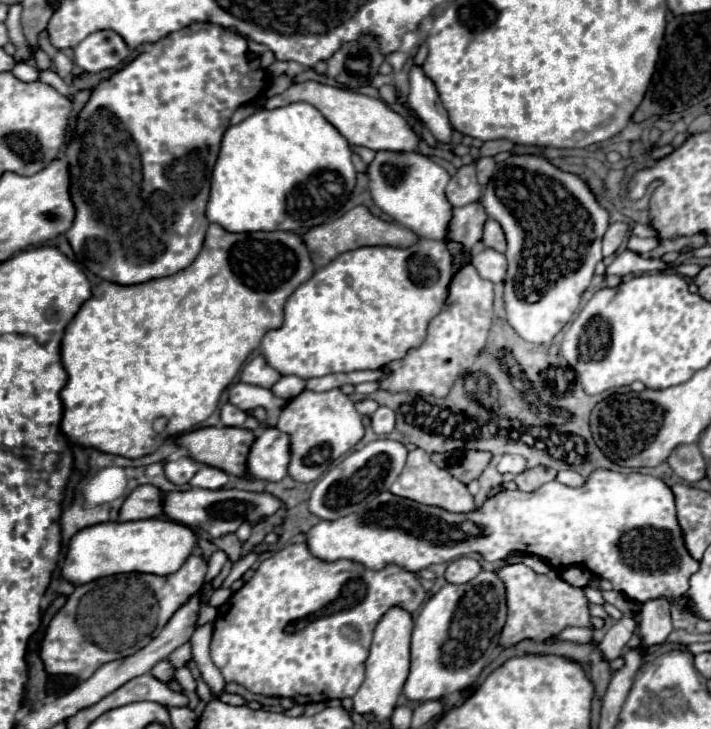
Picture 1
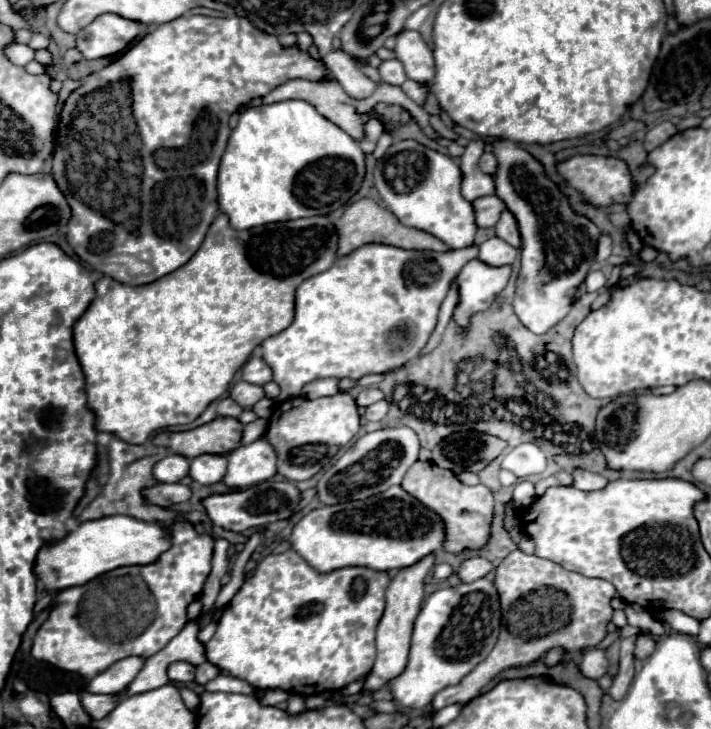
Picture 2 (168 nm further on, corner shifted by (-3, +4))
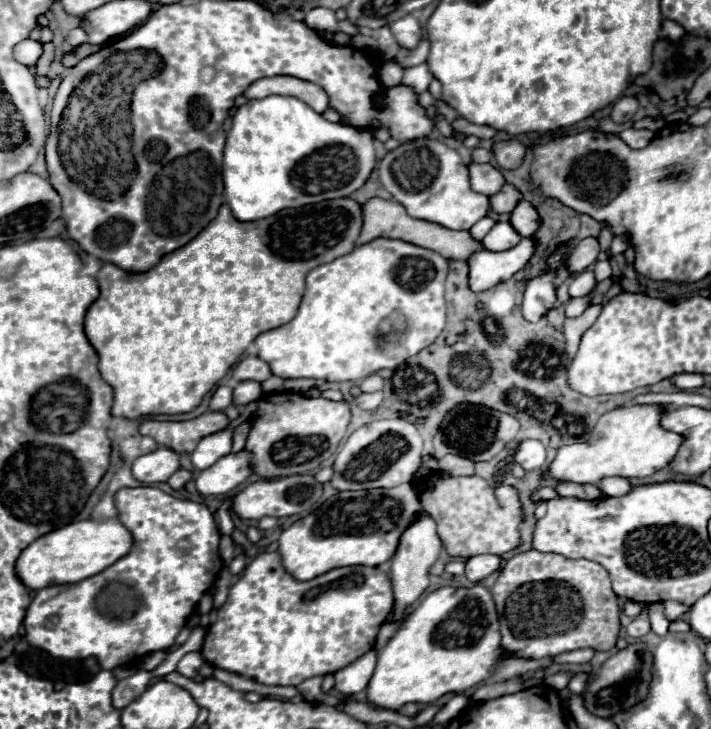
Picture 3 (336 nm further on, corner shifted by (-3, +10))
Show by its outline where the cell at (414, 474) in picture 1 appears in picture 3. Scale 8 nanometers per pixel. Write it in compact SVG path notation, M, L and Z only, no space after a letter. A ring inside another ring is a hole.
M434 473L428 479L426 491L422 495L422 505L432 513L438 523L438 535L446 547L446 551L454 557L474 557L480 553L504 555L516 549L522 539L518 525L524 521L522 503L520 507L502 509L494 495L494 485L476 475L472 477L444 477Z

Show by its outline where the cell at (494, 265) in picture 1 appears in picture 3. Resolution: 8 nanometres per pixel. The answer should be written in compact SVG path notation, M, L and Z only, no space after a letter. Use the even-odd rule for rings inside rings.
M496 223L490 233L482 239L482 245L488 251L506 251L522 241L522 235L510 223Z

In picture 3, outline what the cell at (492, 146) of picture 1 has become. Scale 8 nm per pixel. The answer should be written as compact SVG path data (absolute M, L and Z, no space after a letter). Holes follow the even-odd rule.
M472 163L470 167L470 183L472 183L472 189L478 191L478 193L484 193L486 197L492 197L496 195L502 185L506 183L504 175L500 173L500 169L492 167L490 163Z

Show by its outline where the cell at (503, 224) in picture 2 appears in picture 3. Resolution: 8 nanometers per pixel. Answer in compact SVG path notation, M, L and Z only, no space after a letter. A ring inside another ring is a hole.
M520 201L520 205L516 205L516 209L512 211L510 223L522 237L530 237L540 227L540 215L530 201Z

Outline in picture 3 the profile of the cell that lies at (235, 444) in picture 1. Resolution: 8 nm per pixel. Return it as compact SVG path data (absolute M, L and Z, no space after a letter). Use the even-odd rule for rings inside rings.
M206 411L190 421L154 421L144 419L140 433L152 437L158 445L164 445L176 453L192 453L202 437L226 429L230 419L218 411Z

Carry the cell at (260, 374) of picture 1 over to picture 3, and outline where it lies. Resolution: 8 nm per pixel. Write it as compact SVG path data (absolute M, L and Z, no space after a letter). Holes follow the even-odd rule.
M244 357L232 371L232 377L236 381L266 381L268 377L272 377L272 371L268 369L268 363L260 361L258 357Z

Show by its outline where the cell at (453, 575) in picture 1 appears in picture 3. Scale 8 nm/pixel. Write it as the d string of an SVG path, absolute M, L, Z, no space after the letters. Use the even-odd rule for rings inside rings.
M476 555L466 561L466 577L472 583L478 583L498 571L502 565L502 559L498 555Z

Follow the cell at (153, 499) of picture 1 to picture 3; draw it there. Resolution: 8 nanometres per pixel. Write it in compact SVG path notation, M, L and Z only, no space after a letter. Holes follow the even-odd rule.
M178 469L178 471L168 479L168 483L170 483L172 489L182 489L190 479L192 479L192 473L190 473L190 471L186 471L186 469Z

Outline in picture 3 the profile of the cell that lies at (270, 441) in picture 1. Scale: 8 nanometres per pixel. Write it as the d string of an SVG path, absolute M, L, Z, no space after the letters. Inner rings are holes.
M230 453L216 461L216 465L204 469L196 477L196 489L202 495L228 495L240 483L244 483L252 475L250 469L250 453Z

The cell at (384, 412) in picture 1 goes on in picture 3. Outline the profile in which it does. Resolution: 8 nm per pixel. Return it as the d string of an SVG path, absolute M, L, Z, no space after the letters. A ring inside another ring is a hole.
M374 391L374 393L360 393L356 397L356 405L362 407L362 409L376 409L382 401L382 391Z

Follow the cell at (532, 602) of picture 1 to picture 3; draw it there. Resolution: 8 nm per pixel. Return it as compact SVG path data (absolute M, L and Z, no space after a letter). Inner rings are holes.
M542 551L516 553L500 569L500 575L492 587L492 597L500 619L502 649L506 653L516 653L526 659L542 659L584 647L594 651L610 651L618 641L622 609L618 605L616 593L612 591L608 571L594 561L568 559L558 553Z

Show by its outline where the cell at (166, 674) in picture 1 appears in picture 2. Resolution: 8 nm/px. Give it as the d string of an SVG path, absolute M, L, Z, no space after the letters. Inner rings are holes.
M178 661L178 663L172 663L168 667L168 677L170 681L176 681L176 683L192 683L194 679L194 665L186 663L186 661Z

